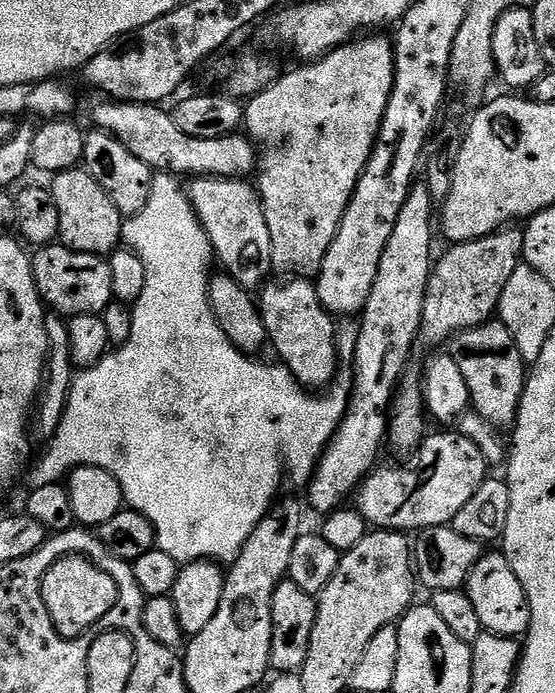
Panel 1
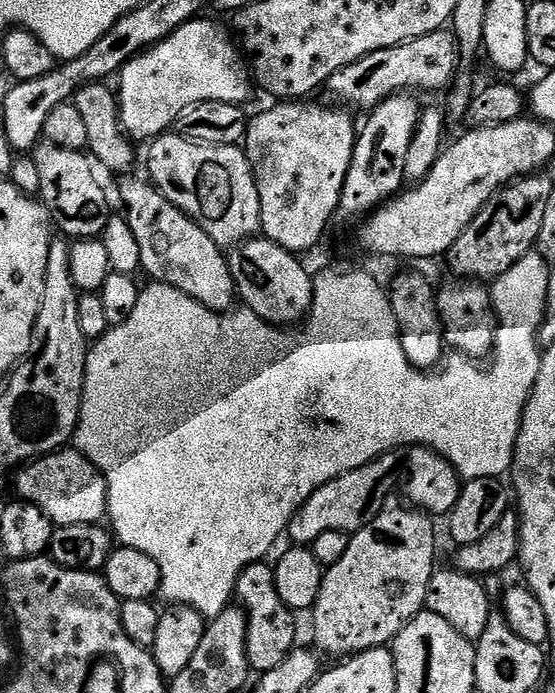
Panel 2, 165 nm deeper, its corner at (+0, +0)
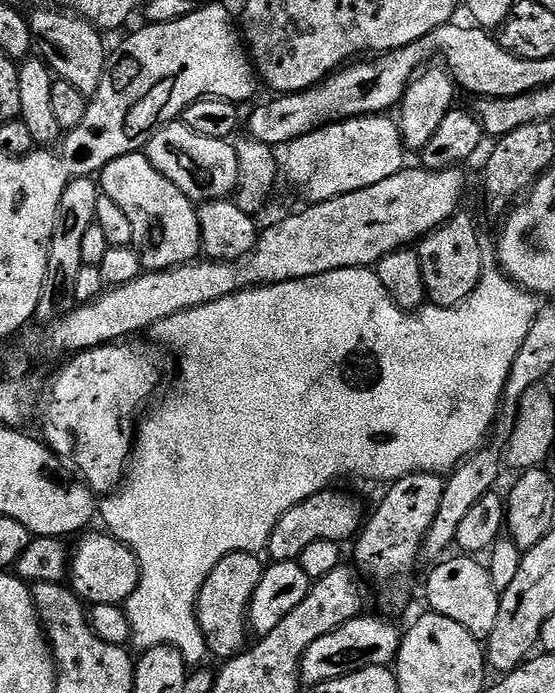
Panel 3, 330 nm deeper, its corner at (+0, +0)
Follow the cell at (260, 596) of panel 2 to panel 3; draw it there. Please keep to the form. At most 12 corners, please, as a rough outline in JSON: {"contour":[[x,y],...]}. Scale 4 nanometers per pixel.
{"contour":[[226,554],[196,599],[196,621],[220,662],[249,643],[248,607],[265,570]]}

